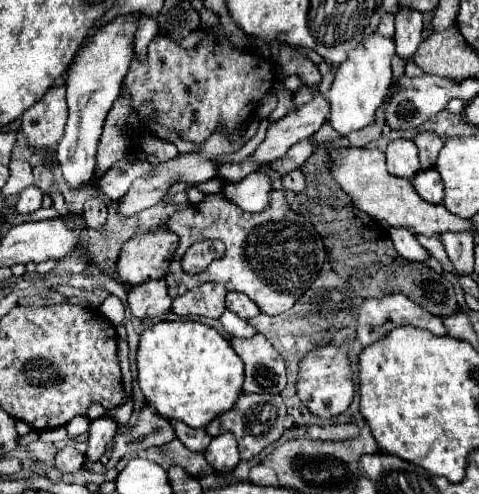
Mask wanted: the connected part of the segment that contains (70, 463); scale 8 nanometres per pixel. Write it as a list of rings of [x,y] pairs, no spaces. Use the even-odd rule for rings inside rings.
[[[66,446],[56,454],[56,468],[60,472],[76,472],[84,466],[84,454],[80,454],[74,446]]]

